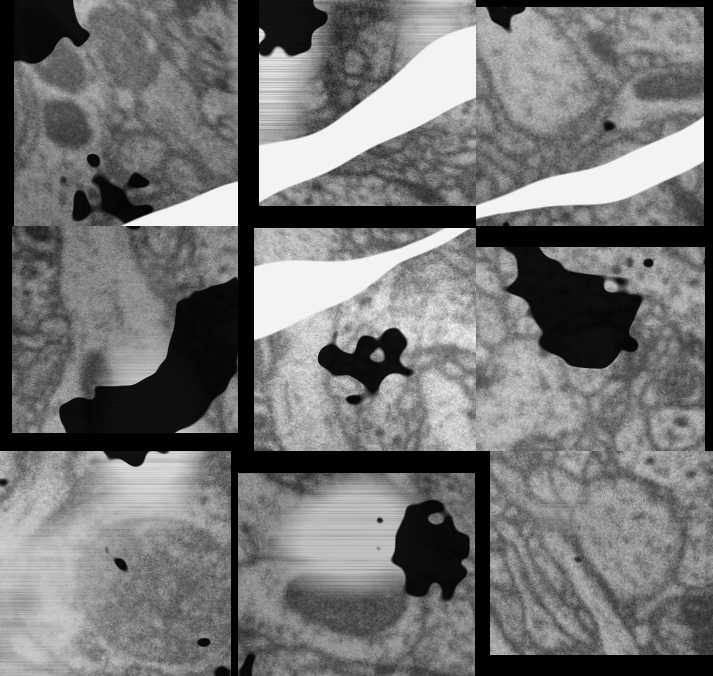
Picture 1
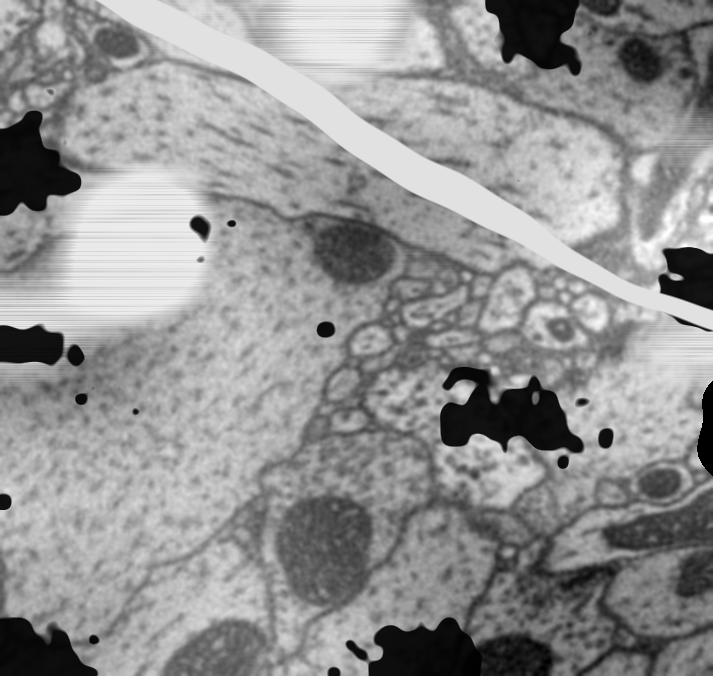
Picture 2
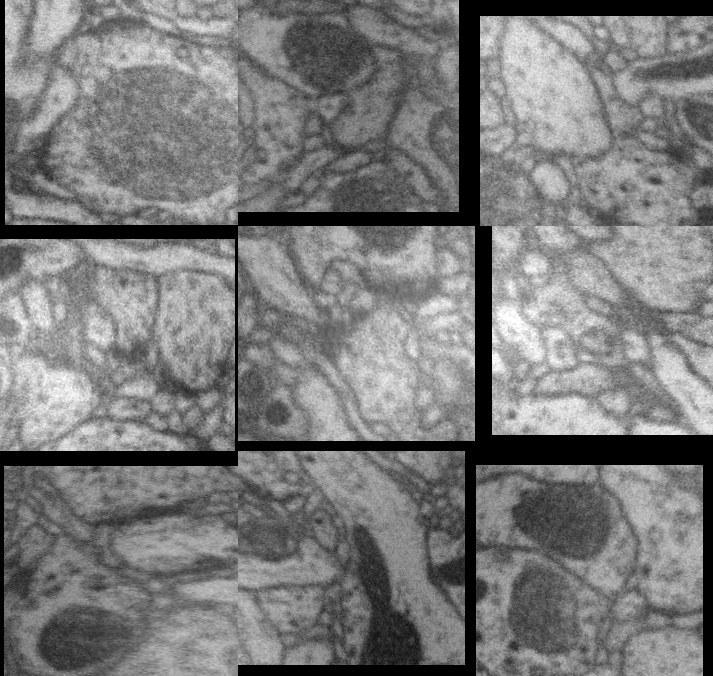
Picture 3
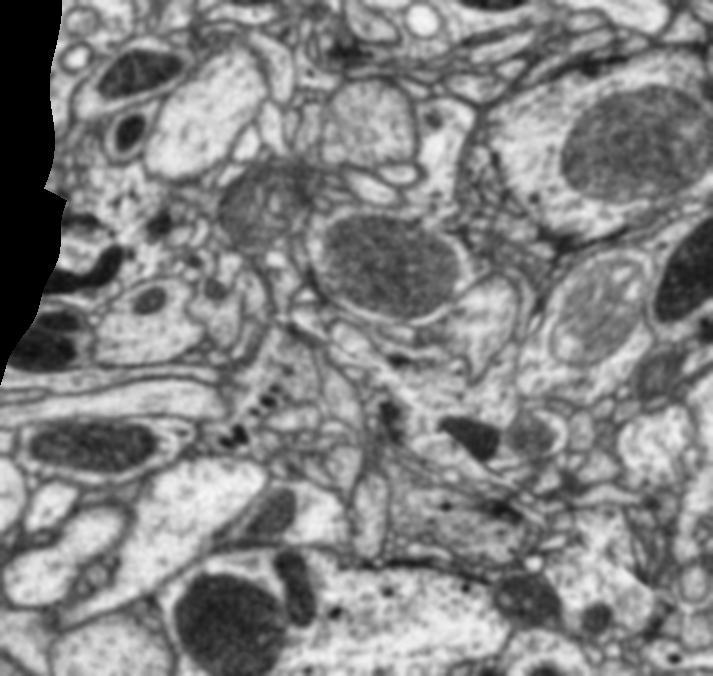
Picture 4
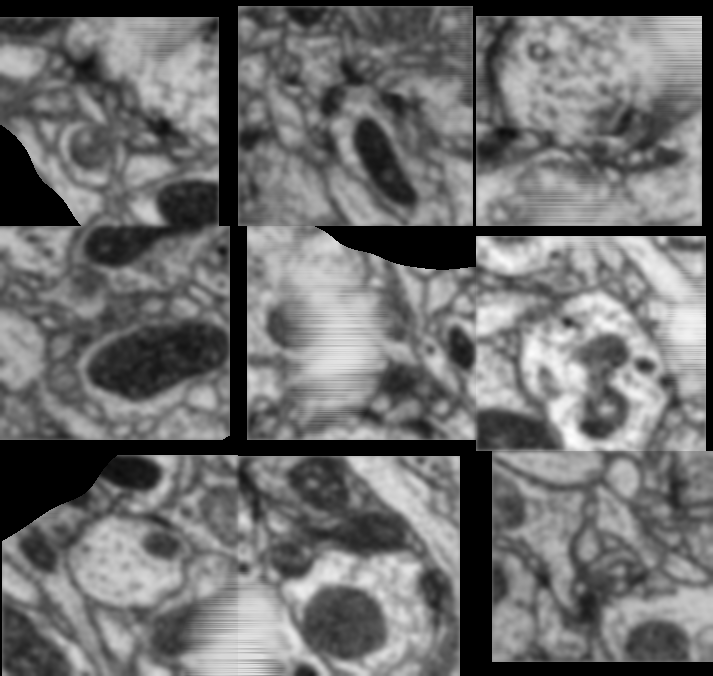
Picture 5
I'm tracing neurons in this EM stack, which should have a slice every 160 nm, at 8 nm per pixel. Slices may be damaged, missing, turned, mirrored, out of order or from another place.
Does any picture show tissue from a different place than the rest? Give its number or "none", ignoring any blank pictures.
2

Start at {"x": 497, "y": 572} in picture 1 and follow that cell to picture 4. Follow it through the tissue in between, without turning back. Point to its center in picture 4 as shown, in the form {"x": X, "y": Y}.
{"x": 307, "y": 417}

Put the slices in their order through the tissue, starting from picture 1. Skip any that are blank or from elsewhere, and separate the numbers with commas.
1, 3, 4, 5

